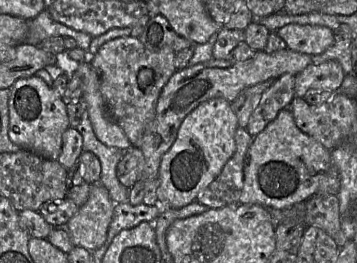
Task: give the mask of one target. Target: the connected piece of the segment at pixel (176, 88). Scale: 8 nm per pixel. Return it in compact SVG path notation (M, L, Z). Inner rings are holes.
M287 48L270 54L257 51L253 57L245 61L210 59L176 71L160 93L155 119L148 124L143 133L139 149L143 152L145 166L139 179L129 189L129 203L143 203L145 183L158 177L162 157L175 142L185 117L199 104L213 98L224 98L232 103L244 89L268 80L276 80L284 74L297 75L311 63L311 55Z

